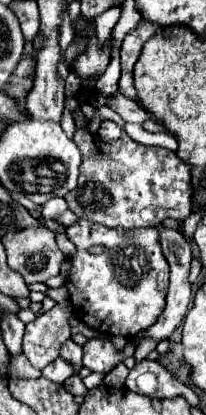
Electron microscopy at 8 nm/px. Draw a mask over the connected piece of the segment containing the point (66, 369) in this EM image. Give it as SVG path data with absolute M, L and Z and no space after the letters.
M56 358L50 366L46 366L42 370L42 376L48 378L48 380L52 380L52 382L56 382L56 384L64 384L64 380L68 376L72 376L72 374L74 374L72 366L66 360L62 360L62 358Z

